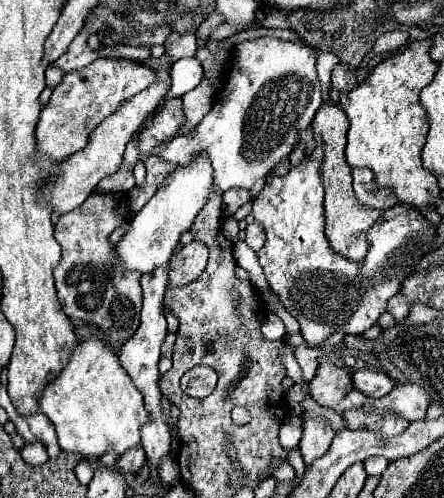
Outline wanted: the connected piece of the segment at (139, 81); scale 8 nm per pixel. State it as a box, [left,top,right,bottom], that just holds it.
[37,58,155,162]

